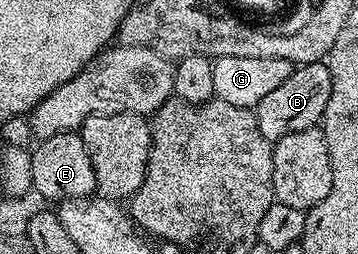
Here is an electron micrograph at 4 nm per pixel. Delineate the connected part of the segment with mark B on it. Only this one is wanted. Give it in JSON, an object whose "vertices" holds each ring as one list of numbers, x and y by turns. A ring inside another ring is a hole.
{"vertices":[[326,62,304,63,296,66,289,77,285,77,282,85,271,90,253,109,255,120,261,133,274,145,281,137,289,133,304,131,316,126,325,113,325,105,329,105,329,89,333,89,333,77,329,77]]}

